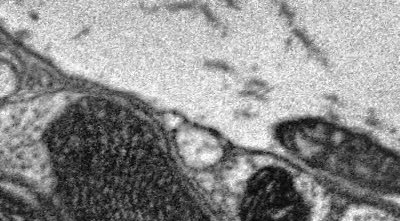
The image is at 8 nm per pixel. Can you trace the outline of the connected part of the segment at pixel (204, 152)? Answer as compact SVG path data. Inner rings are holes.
M183 123L175 131L175 143L183 161L193 169L213 167L225 157L221 139L213 131L195 127L191 123Z

